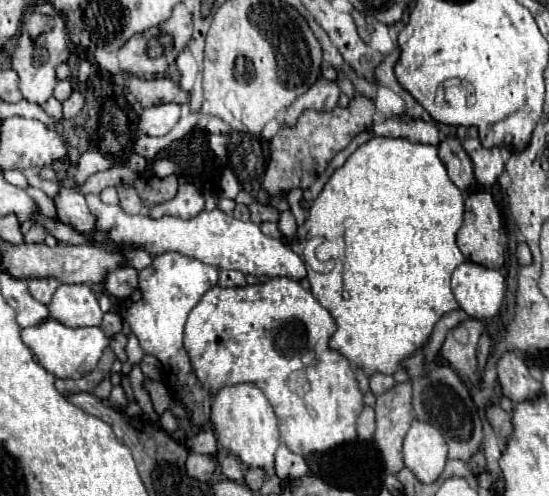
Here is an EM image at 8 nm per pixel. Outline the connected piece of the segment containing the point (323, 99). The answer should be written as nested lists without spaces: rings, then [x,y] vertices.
[[[320,77],[304,95],[300,95],[300,99],[296,99],[296,103],[292,103],[286,113],[284,113],[284,123],[286,125],[294,125],[296,117],[312,107],[312,109],[320,109],[320,111],[330,111],[338,105],[338,97],[340,97],[340,87],[336,81],[328,81],[324,77]]]

